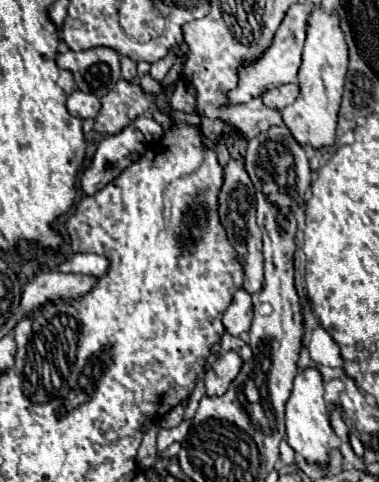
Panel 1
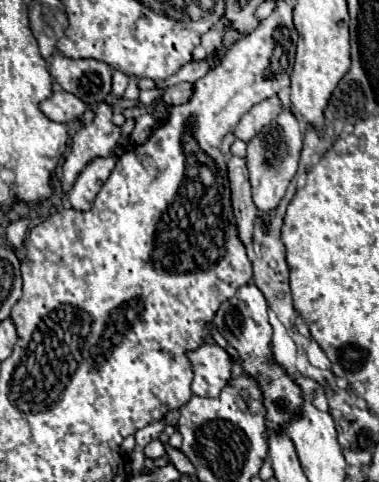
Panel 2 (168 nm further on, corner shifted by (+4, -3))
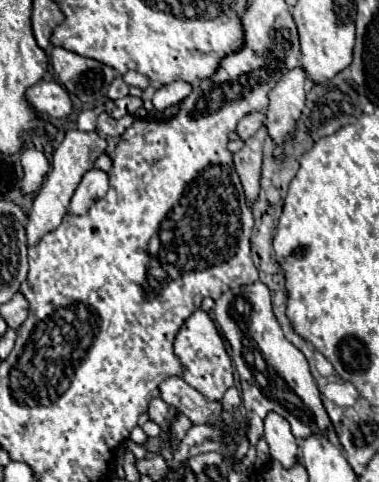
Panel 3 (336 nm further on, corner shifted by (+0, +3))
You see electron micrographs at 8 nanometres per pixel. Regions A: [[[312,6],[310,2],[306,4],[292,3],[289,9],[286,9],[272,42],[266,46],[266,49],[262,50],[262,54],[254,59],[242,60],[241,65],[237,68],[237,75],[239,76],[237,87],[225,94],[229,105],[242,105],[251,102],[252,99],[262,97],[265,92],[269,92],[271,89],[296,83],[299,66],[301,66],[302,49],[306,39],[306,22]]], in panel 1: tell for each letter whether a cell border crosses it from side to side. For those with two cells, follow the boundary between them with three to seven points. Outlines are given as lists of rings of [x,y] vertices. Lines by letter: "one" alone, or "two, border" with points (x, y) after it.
A: one

